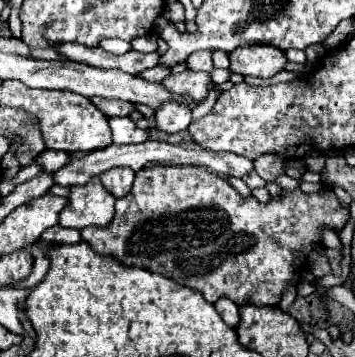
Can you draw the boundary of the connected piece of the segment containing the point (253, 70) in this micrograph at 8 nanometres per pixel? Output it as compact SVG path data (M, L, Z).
M246 45L230 53L230 69L240 75L272 77L286 65L284 51L270 45Z

